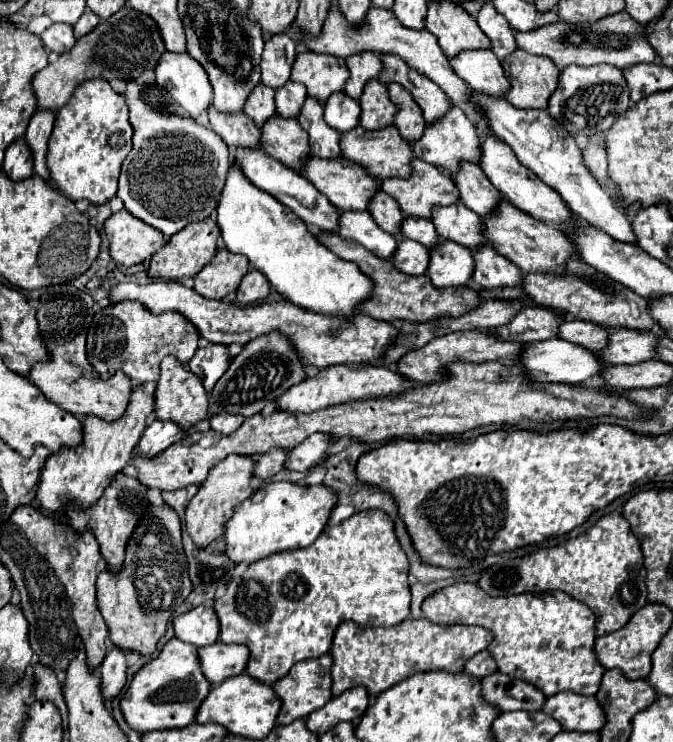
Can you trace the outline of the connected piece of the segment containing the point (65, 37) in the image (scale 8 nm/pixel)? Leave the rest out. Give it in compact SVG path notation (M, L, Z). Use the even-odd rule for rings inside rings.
M52 24L50 28L46 28L40 34L40 38L42 38L46 50L56 52L56 54L68 52L74 46L74 42L76 42L70 24Z

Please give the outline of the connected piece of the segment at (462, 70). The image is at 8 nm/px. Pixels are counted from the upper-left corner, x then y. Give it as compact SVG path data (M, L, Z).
M462 52L456 60L450 60L454 72L474 90L490 98L504 98L510 90L510 82L504 74L500 60L488 52Z

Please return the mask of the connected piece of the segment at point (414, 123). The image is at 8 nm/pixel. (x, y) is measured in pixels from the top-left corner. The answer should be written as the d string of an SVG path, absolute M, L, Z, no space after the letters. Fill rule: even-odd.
M396 82L388 84L388 92L394 104L400 106L400 112L396 114L396 120L394 120L394 126L400 130L400 136L410 142L420 140L426 128L426 120L422 116L420 106L414 102L414 98L406 92L402 84L396 84Z

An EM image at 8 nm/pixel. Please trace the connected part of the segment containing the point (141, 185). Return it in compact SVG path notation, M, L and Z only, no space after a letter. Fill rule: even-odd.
M128 82L126 102L134 128L134 148L122 164L116 196L130 214L170 238L186 224L200 222L216 210L230 168L228 146L210 128L204 128L192 118L154 112L140 96L136 82Z

